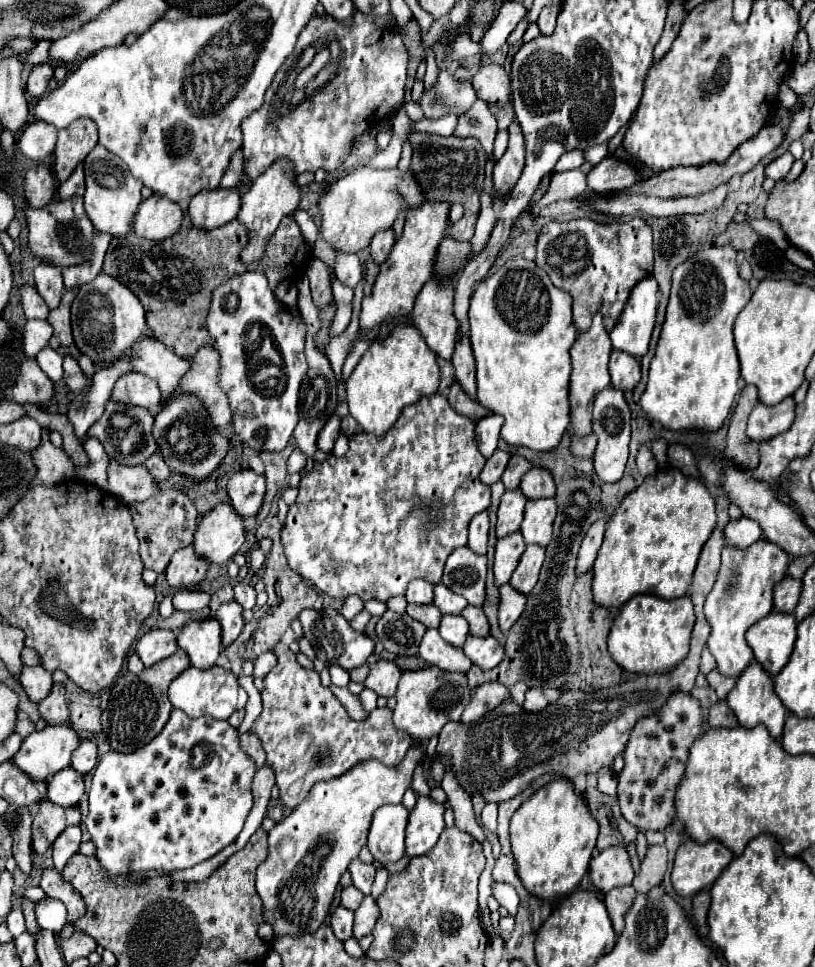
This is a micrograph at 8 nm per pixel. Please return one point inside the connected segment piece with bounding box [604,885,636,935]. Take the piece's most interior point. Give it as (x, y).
(618, 901)

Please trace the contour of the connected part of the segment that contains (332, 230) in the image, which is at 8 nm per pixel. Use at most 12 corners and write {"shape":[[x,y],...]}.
{"shape":[[358,167],[322,183],[320,237],[366,249],[400,207],[422,205],[412,171]]}

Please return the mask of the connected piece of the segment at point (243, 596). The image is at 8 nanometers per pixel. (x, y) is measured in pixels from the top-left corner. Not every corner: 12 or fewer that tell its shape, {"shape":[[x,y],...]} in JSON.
{"shape":[[238,583],[234,599],[244,609],[254,609],[256,591],[252,585]]}

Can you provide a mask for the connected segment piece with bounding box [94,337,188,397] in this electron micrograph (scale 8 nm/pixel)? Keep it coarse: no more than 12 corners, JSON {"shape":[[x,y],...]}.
{"shape":[[140,337],[122,357],[94,363],[94,375],[128,359],[132,371],[158,381],[162,397],[188,371],[154,337]]}

